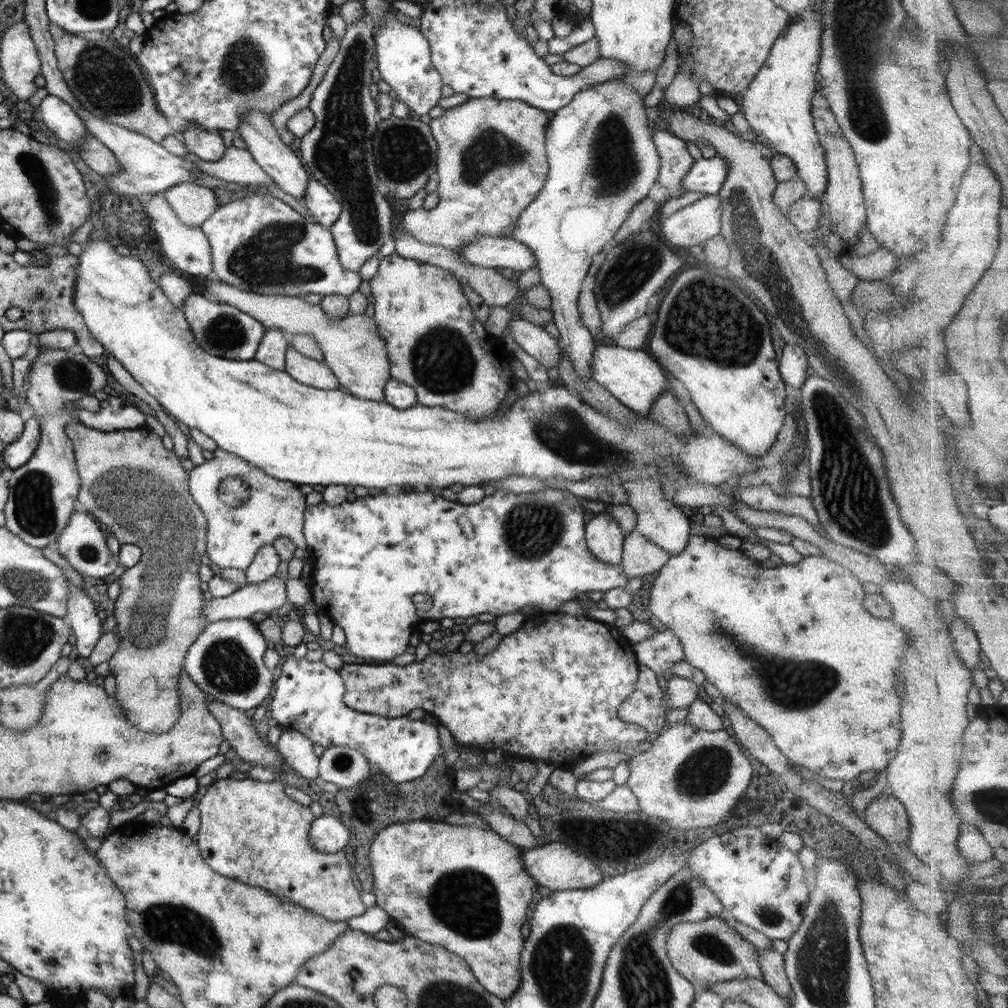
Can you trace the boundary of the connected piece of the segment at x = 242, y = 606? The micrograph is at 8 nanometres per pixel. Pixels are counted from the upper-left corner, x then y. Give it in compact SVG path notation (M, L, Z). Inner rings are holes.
M277 575L257 584L246 584L235 589L229 596L212 598L203 605L205 621L249 619L267 616L286 600L286 581Z

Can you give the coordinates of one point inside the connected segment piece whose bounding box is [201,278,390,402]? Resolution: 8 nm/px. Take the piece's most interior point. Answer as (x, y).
(352, 350)

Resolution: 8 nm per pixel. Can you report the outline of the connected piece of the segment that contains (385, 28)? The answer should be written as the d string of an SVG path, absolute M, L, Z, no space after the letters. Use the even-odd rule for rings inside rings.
M389 10L382 26L373 35L376 56L375 76L390 86L395 96L419 116L427 114L441 98L441 80L430 62L430 50L427 40L421 35L417 25L405 25L397 20Z

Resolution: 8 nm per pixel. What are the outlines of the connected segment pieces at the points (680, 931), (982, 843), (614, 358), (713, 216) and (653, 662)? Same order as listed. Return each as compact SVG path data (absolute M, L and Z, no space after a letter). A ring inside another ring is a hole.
M718 916L690 923L685 921L673 925L666 940L666 956L671 967L690 982L695 990L706 991L713 984L723 981L752 979L761 981L755 948Z
M969 822L962 823L959 833L959 850L971 863L993 860L993 847L983 838L983 832Z
M597 345L591 352L591 378L611 393L623 406L634 413L648 414L653 400L668 389L667 374L656 361L644 351L629 350L621 346Z
M704 195L663 219L660 222L659 236L669 247L679 246L679 248L698 249L704 242L720 234L720 208L719 195Z
M668 629L641 639L632 645L632 649L636 664L650 668L656 677L667 676L666 669L676 661L683 660L683 648Z

